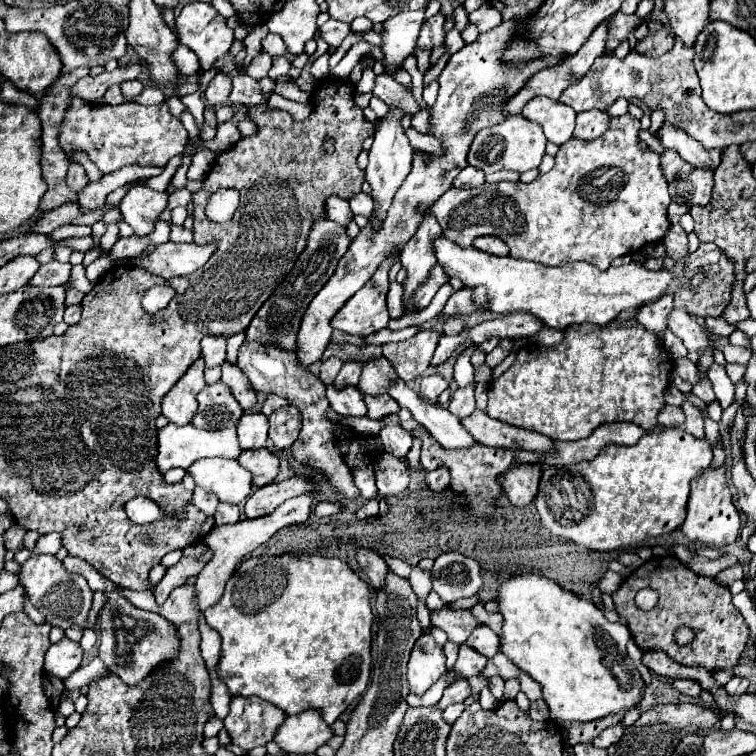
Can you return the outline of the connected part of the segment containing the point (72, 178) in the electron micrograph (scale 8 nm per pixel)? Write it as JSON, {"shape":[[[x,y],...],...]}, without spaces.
{"shape":[[[72,162],[70,168],[68,168],[68,174],[66,174],[66,182],[68,182],[68,186],[70,186],[74,192],[80,192],[80,190],[90,182],[90,180],[86,178],[84,168],[82,168],[80,164]]]}

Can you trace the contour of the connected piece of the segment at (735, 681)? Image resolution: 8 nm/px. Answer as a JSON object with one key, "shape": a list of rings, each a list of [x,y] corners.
{"shape":[[[734,676],[734,678],[726,684],[726,690],[728,690],[730,696],[740,696],[740,694],[744,694],[744,692],[748,690],[748,686],[750,686],[750,682],[748,682],[746,678]]]}

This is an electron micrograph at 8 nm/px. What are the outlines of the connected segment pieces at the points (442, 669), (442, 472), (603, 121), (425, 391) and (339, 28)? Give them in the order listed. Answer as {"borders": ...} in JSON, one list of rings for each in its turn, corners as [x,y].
{"borders":[[[[422,634],[412,648],[408,660],[408,686],[412,694],[422,696],[442,674],[448,672],[442,646],[430,634]]],[[[438,468],[434,472],[426,472],[426,484],[434,490],[434,492],[440,492],[444,488],[448,488],[448,482],[450,482],[450,472],[446,468]]],[[[578,112],[576,114],[576,130],[574,136],[582,140],[594,140],[602,136],[602,132],[608,128],[608,114],[604,112]]],[[[426,376],[420,384],[420,394],[430,402],[436,402],[438,396],[448,388],[448,382],[442,376]]],[[[328,20],[326,24],[322,24],[318,28],[322,40],[330,46],[330,48],[338,48],[342,44],[342,40],[346,38],[346,34],[350,34],[350,24],[346,22],[338,22],[338,20]]]]}

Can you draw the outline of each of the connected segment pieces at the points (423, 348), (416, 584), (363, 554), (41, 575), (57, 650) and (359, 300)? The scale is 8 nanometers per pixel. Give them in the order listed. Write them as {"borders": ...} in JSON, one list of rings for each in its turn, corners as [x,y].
{"borders":[[[[420,330],[416,336],[396,342],[396,344],[384,344],[382,354],[388,358],[388,362],[394,366],[396,374],[404,382],[412,382],[418,378],[430,364],[430,358],[436,350],[440,334],[434,330]]],[[[416,566],[416,568],[412,568],[410,584],[412,584],[412,590],[418,594],[418,598],[420,598],[420,600],[426,600],[428,592],[432,590],[432,574],[426,572],[426,570],[420,570],[420,568]]],[[[360,548],[356,552],[356,560],[362,568],[362,572],[368,576],[370,584],[376,588],[376,590],[382,590],[386,586],[386,574],[390,572],[388,564],[384,562],[384,558],[380,558],[378,554],[374,554],[372,550],[368,548]]],[[[44,554],[44,556],[28,558],[20,566],[18,578],[20,578],[20,584],[26,588],[30,602],[34,604],[36,610],[40,610],[44,614],[44,618],[50,626],[58,626],[58,628],[66,630],[66,628],[78,624],[84,628],[88,610],[92,606],[92,590],[82,576],[66,572],[62,562],[58,562],[50,554]]],[[[62,638],[60,642],[52,644],[46,652],[44,670],[50,676],[56,676],[60,680],[66,680],[74,670],[80,668],[82,662],[82,648],[78,642],[72,642],[70,638]]],[[[394,250],[374,272],[374,276],[336,312],[332,318],[332,328],[346,332],[368,336],[388,326],[390,316],[386,308],[388,294],[388,270],[398,262],[398,250]]]]}

